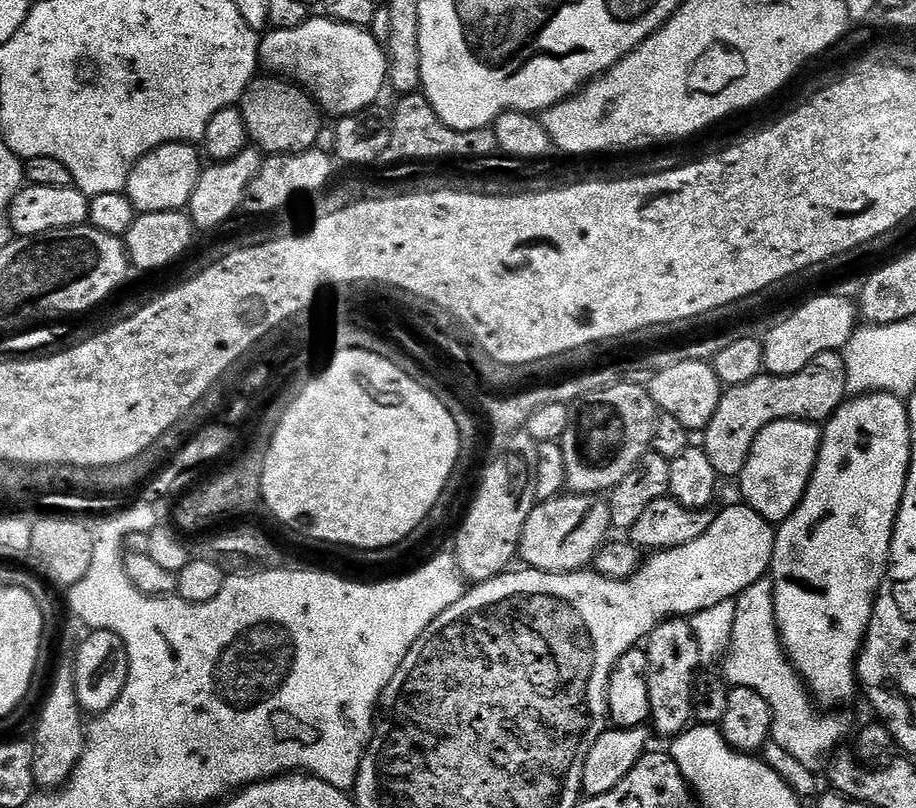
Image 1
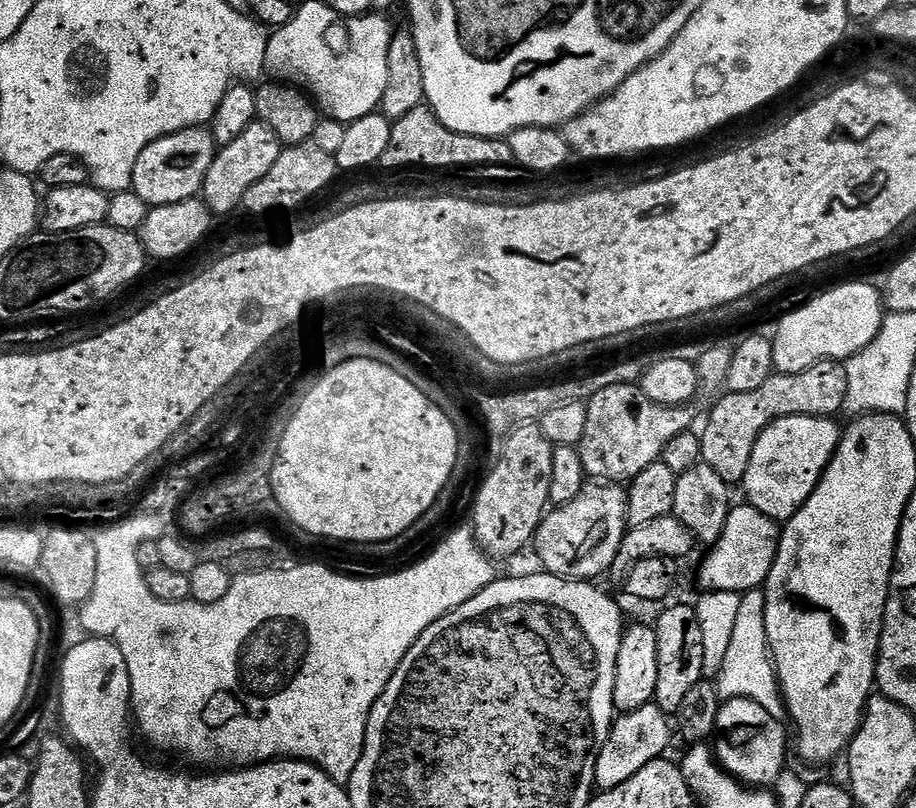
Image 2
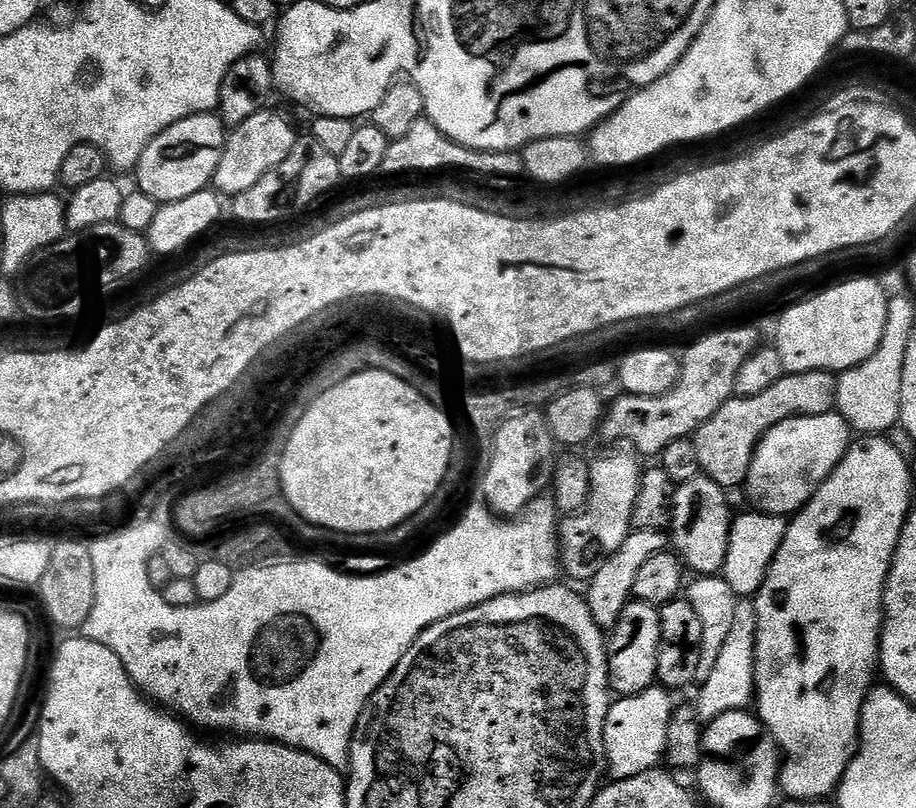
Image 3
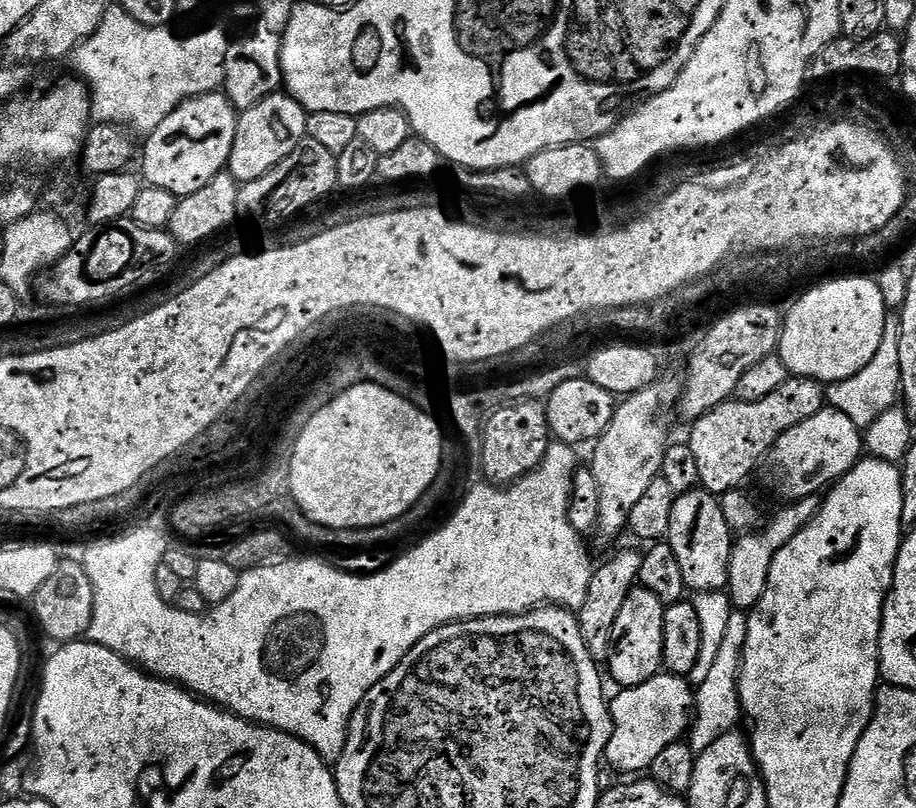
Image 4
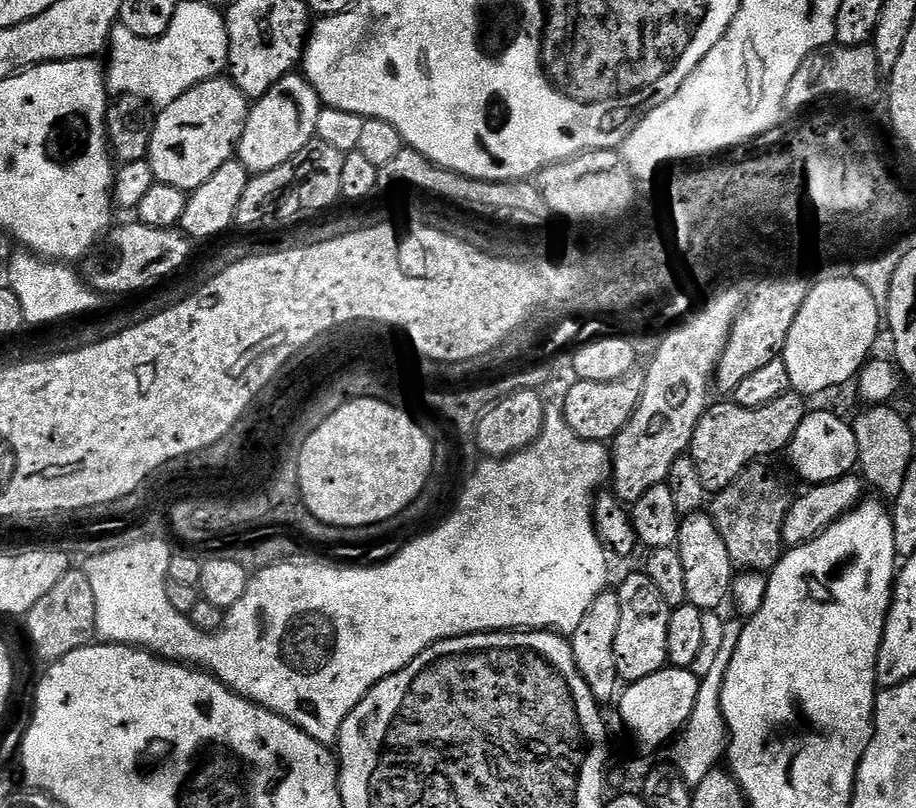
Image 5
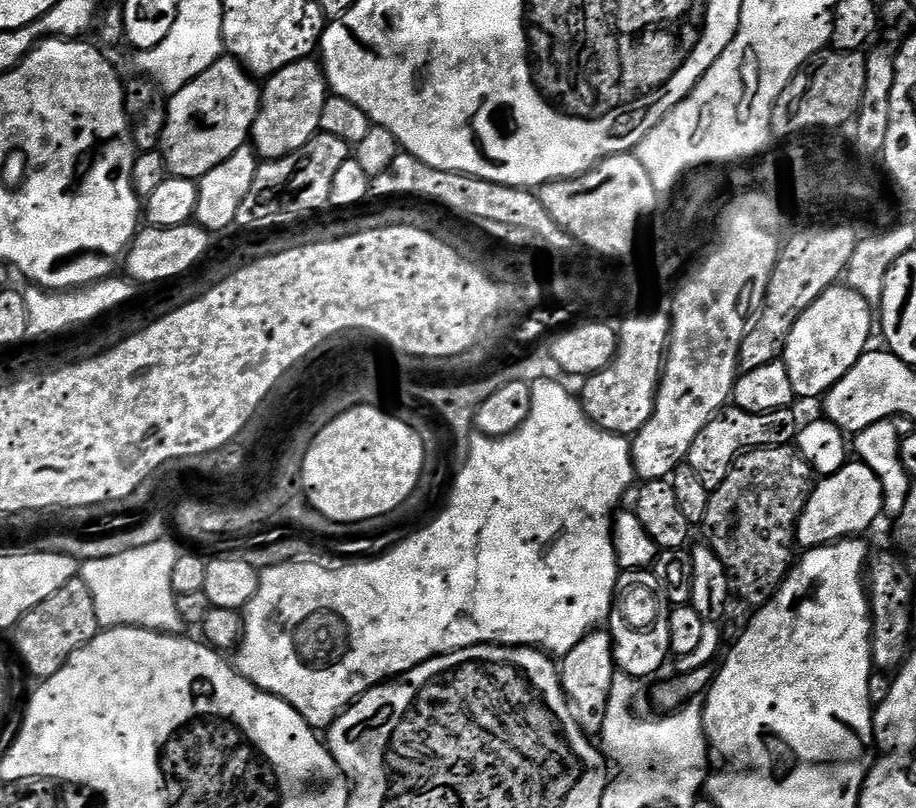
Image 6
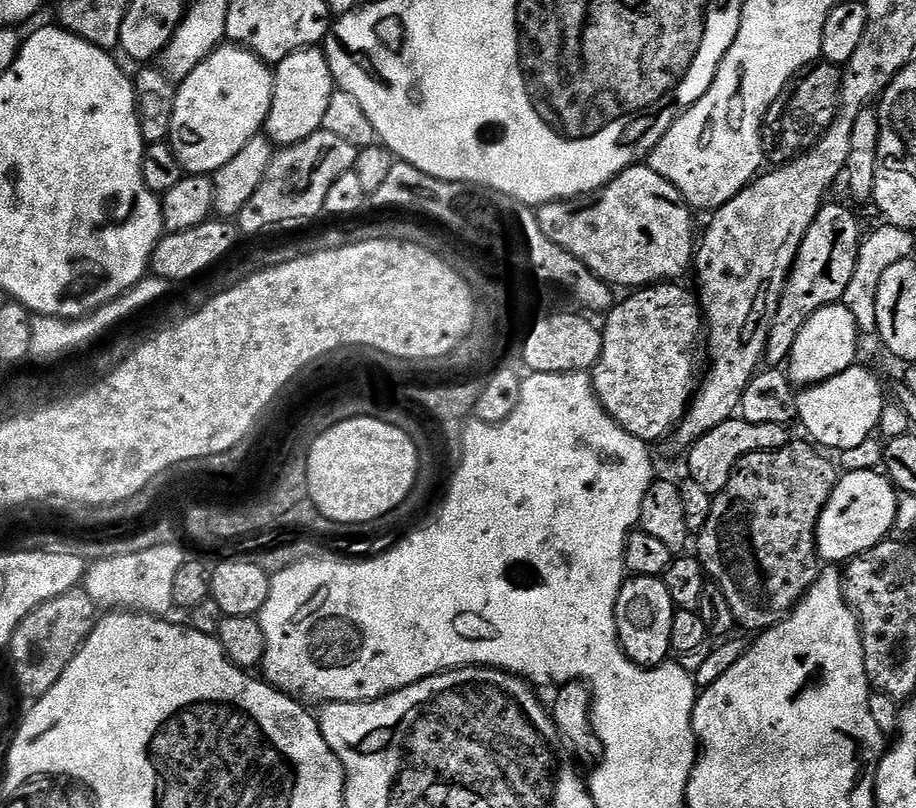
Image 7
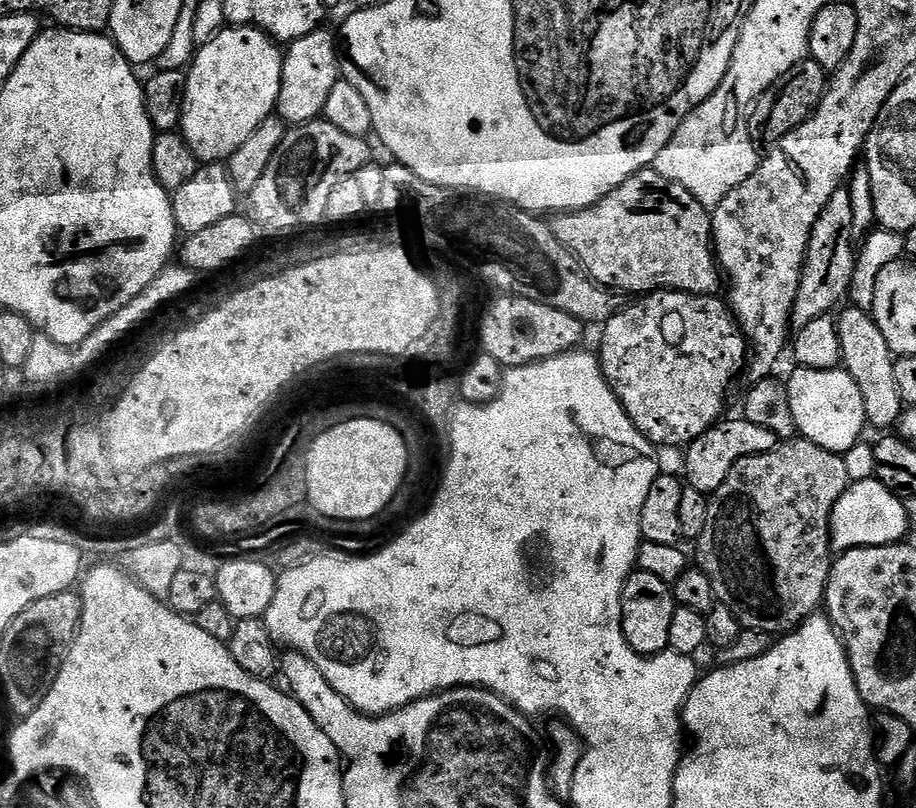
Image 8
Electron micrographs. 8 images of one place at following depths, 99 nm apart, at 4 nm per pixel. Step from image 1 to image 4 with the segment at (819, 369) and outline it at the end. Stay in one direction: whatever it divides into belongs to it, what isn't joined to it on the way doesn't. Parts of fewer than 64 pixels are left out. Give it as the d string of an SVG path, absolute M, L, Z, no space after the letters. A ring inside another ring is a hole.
M805 376L789 378L774 394L758 402L742 402L730 399L710 410L691 425L692 433L686 436L690 451L698 465L700 487L719 498L728 492L737 491L740 484L756 467L765 463L772 448L798 422L814 418L826 406L826 388L819 380Z

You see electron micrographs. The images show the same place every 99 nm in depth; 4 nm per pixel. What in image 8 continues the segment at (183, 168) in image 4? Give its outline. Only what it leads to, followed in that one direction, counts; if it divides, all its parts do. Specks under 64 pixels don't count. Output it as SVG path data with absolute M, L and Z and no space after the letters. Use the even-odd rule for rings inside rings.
M225 26L212 40L197 47L187 69L186 98L180 119L179 131L186 138L197 161L224 162L262 126L266 117L276 112L278 94L282 86L284 52L281 45L260 28Z

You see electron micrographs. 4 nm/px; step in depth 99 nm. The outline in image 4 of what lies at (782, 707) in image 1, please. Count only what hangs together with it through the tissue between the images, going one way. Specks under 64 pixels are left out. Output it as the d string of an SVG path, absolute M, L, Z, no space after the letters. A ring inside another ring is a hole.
M733 610L730 622L726 625L726 635L722 638L722 647L714 657L714 667L710 670L710 678L699 685L694 692L694 723L690 728L690 743L693 752L699 754L709 748L718 738L737 727L742 720L740 707L740 658L746 646L746 626L748 625L748 612Z

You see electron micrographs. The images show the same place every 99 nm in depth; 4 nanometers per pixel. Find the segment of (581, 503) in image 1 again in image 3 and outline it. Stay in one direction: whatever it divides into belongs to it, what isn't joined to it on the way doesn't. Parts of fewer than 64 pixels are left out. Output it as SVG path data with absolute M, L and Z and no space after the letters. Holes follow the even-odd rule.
M631 451L628 452L612 452L609 456L600 456L591 461L592 489L588 504L576 515L563 517L559 525L561 569L581 582L592 580L594 574L602 570L606 558L610 558L614 550L622 546L629 532L633 531L632 515L634 502L638 502L642 467L639 464L641 461Z

